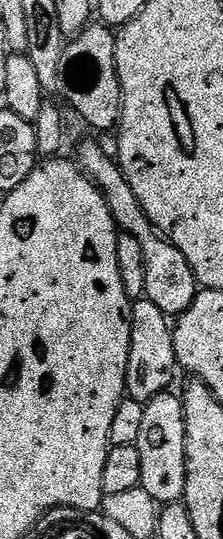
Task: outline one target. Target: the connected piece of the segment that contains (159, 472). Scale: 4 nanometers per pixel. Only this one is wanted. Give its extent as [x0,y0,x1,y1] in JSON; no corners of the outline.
[135,393,187,505]

